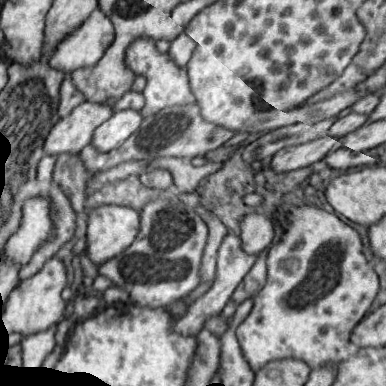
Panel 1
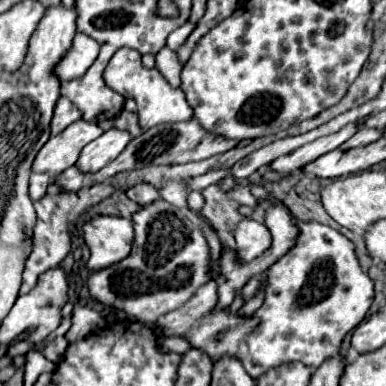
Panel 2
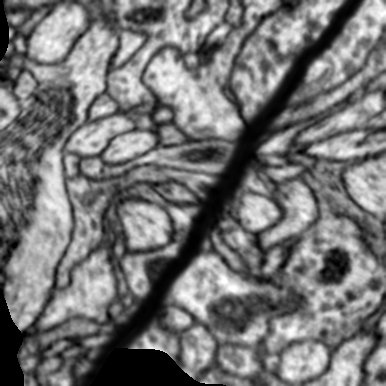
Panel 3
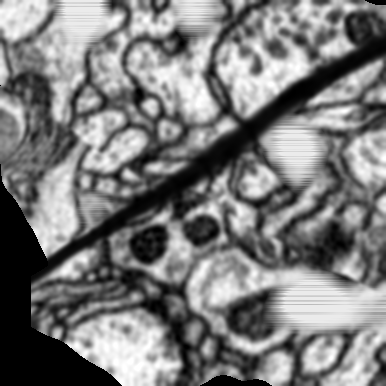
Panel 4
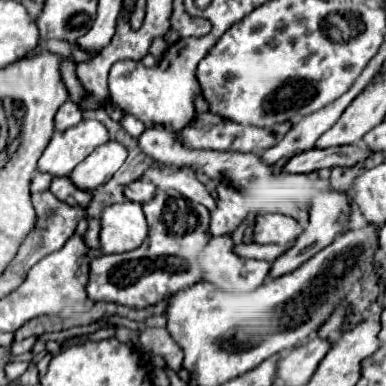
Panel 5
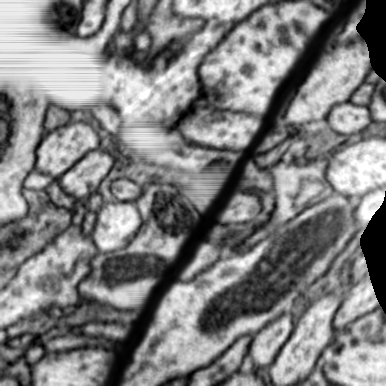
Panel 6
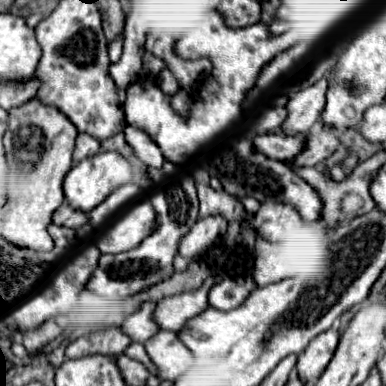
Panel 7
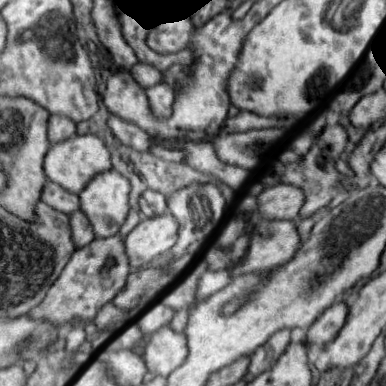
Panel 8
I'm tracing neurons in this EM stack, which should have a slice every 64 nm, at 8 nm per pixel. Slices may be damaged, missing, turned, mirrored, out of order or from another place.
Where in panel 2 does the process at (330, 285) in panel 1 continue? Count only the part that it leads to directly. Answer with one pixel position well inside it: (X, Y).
(317, 294)

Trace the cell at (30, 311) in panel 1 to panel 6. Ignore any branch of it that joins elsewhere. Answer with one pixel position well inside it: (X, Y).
(51, 279)

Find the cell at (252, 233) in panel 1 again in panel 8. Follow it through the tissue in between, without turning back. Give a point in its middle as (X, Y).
(282, 203)

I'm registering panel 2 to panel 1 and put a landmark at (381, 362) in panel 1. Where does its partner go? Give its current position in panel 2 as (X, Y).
(379, 368)

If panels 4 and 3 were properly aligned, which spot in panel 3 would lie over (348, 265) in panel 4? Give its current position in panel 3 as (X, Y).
(363, 285)

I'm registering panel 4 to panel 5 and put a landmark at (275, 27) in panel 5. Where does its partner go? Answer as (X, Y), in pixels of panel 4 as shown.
(299, 20)

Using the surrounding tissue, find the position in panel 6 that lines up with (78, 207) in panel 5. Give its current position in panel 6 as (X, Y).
(70, 206)

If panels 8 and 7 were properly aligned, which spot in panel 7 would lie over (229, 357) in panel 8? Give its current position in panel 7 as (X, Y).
(235, 380)

